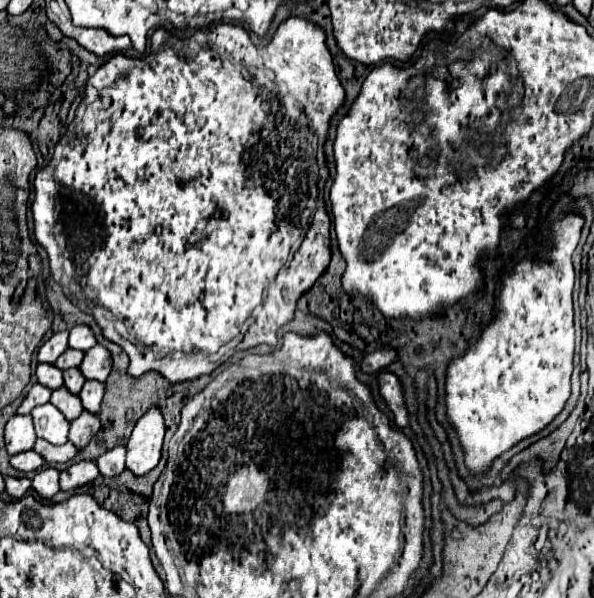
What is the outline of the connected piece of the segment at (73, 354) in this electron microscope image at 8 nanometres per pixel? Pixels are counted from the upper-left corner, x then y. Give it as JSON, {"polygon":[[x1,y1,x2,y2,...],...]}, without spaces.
{"polygon":[[66,349,66,353,54,363,58,369,62,369,62,371,66,371,66,369,70,369,70,367,78,367,80,365,80,361,82,361,82,357,84,357,84,353,82,351,74,351,74,349]]}

